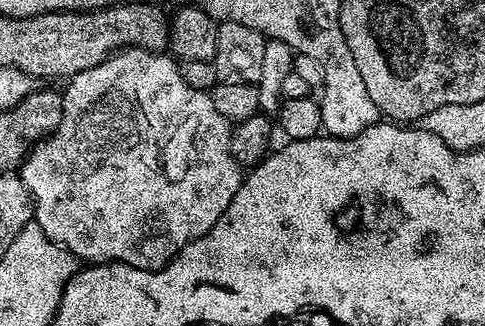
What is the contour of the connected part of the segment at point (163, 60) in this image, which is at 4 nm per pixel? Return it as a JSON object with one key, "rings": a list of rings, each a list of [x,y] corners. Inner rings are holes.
{"rings":[[[129,48],[118,50],[102,64],[94,68],[86,68],[82,72],[73,74],[67,79],[63,87],[64,111],[62,112],[62,124],[48,137],[36,143],[28,152],[22,165],[20,165],[18,176],[26,184],[26,188],[32,197],[32,208],[34,211],[34,221],[54,240],[54,244],[64,246],[77,259],[88,264],[99,264],[102,262],[127,262],[129,266],[137,266],[140,270],[158,270],[165,266],[186,244],[206,236],[214,224],[230,208],[230,200],[238,192],[242,181],[242,166],[236,162],[231,154],[231,134],[233,127],[214,108],[214,100],[207,90],[190,88],[186,80],[182,80],[182,72],[177,59],[164,54],[155,54],[152,50],[145,48]]]}

